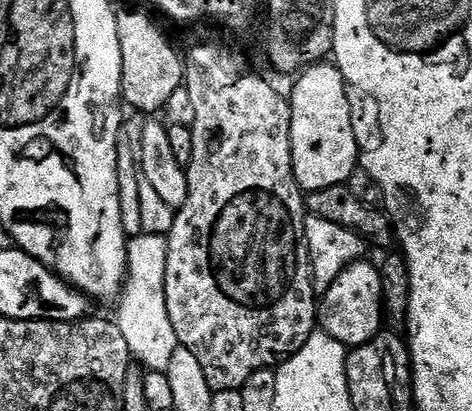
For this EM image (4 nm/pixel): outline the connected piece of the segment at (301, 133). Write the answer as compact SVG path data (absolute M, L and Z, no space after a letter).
M309 67L299 77L301 80L293 86L290 95L292 173L305 193L326 190L339 184L347 185L348 179L356 172L356 159L360 156L356 132L352 129L352 104L348 101L350 92L344 77L335 67L320 67Z

